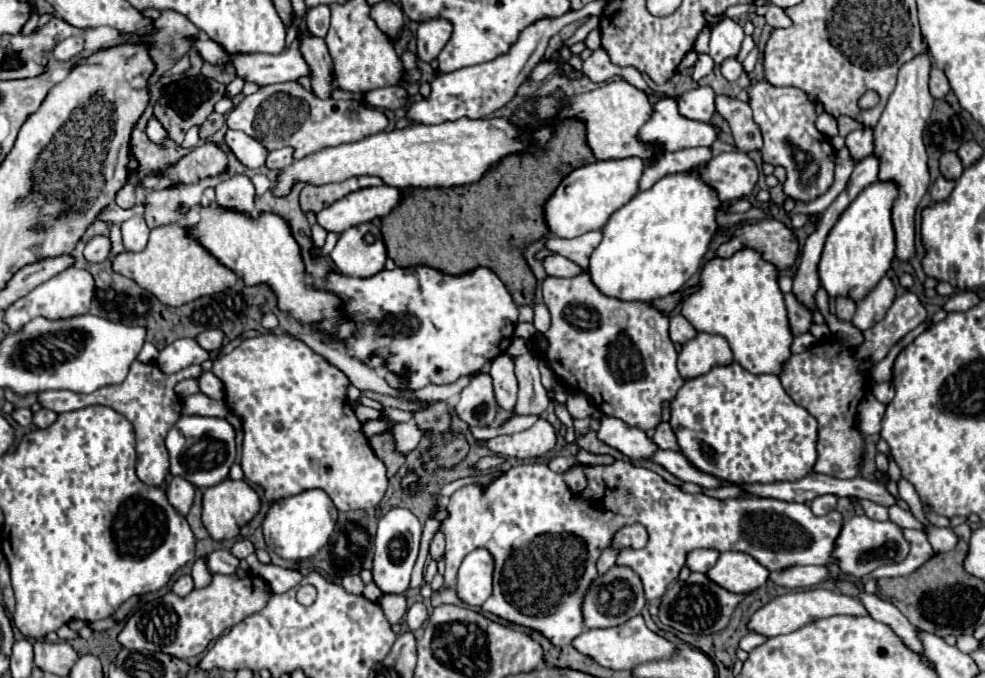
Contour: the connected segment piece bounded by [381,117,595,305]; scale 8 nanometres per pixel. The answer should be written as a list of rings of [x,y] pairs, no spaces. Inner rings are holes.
[[[561,119],[553,123],[553,137],[545,145],[529,145],[521,153],[505,155],[499,165],[489,169],[481,181],[461,187],[433,187],[433,189],[403,189],[399,205],[385,217],[381,217],[381,233],[387,245],[389,257],[399,267],[411,265],[429,265],[447,275],[459,275],[475,269],[477,265],[493,269],[505,287],[509,289],[517,305],[531,305],[535,297],[535,277],[525,263],[523,249],[545,235],[549,235],[543,221],[543,203],[555,191],[559,181],[575,167],[593,163],[595,157],[585,139],[585,121],[583,119]]]

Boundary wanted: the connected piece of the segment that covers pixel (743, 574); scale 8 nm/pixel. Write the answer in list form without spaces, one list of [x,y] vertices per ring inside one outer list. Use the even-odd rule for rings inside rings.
[[[725,551],[719,555],[717,563],[707,571],[719,587],[731,593],[749,593],[765,585],[769,571],[761,567],[751,555],[739,551]]]

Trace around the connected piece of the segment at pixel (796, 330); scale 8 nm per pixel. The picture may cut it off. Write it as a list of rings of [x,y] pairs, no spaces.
[[[793,293],[785,295],[785,305],[787,305],[787,317],[789,317],[789,325],[791,325],[793,337],[799,337],[799,335],[807,333],[811,323],[813,323],[811,313],[801,303],[797,303]]]

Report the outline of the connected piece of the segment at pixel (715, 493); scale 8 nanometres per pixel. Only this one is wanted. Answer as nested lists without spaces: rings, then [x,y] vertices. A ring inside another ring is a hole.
[[[727,485],[727,487],[721,487],[721,489],[709,489],[709,491],[703,491],[703,493],[707,493],[709,497],[717,497],[717,499],[729,499],[729,497],[741,497],[747,491],[739,489],[737,485]]]

